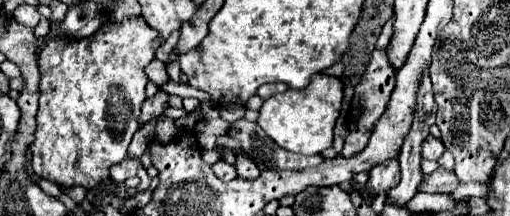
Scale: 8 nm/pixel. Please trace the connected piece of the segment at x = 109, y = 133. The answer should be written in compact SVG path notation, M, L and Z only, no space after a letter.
M143 17L127 19L121 27L105 25L95 35L77 41L51 41L39 54L39 111L37 129L31 143L33 171L37 177L49 179L59 187L81 185L87 191L97 189L109 179L109 167L123 161L133 133L137 131L137 117L145 101L147 75L143 69L155 59L159 47L157 31L151 29Z

